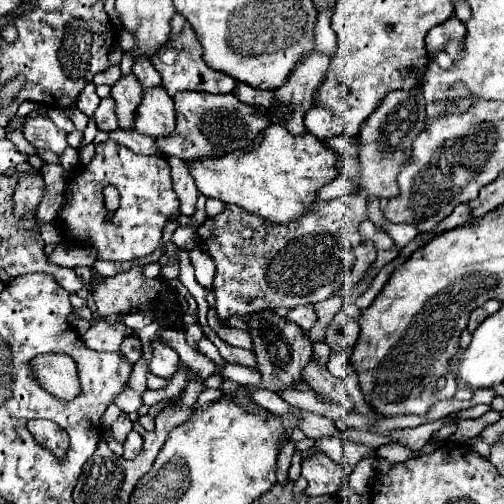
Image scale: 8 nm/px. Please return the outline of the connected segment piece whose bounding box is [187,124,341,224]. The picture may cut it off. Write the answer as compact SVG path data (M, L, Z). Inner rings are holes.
M269 124L259 134L253 148L221 158L189 162L187 166L203 196L217 198L225 204L237 204L245 212L251 212L271 224L285 224L303 216L303 212L311 208L317 198L317 190L339 174L341 160L319 138L307 132L293 136L283 126Z

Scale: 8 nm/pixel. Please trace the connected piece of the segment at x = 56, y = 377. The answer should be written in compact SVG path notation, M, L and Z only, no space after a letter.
M43 354L33 360L33 372L39 384L57 398L73 400L79 394L77 366L71 356Z

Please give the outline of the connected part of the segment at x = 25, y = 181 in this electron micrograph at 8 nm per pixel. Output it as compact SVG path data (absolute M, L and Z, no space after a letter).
M21 176L17 190L15 190L15 214L25 216L37 210L43 196L43 178L35 176Z

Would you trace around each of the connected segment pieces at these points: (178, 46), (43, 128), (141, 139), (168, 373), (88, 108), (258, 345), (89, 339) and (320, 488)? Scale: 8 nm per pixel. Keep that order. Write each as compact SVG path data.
M185 22L185 28L181 34L175 34L169 38L169 42L151 58L151 64L155 66L155 70L161 74L163 78L163 86L167 90L169 96L175 96L177 92L185 92L185 90L197 90L197 92L211 92L211 94L229 94L235 88L235 80L223 72L211 70L205 62L203 62L203 50L201 44L191 28L189 22Z
M35 116L35 118L27 118L23 122L21 128L25 140L41 150L51 150L55 154L61 154L67 148L67 140L65 140L65 132L59 132L55 128L55 124L47 118L47 116Z
M117 128L117 130L109 132L109 138L111 138L111 140L117 140L119 144L123 144L123 146L127 146L127 148L131 148L133 152L167 158L167 154L163 154L163 152L159 152L159 150L155 148L155 138L145 136L145 134L137 132L137 130L121 130L121 128Z
M159 340L151 342L151 350L153 350L153 356L147 362L149 372L155 376L171 378L177 370L177 352L171 350L169 346L163 346Z
M87 84L87 88L83 88L83 92L81 92L81 96L79 96L79 100L77 100L77 104L75 104L85 116L93 116L93 112L95 112L95 108L99 106L99 96L95 94L95 86L93 84Z
M263 310L249 316L249 326L249 334L255 346L253 350L257 354L257 370L261 374L259 386L251 388L265 388L271 392L295 388L295 384L303 380L303 368L307 366L307 362L311 362L311 344L307 340L307 334L297 324L285 324L285 320L281 316L275 316L271 310Z
M97 320L83 336L87 348L97 352L119 352L125 336L135 336L133 328L127 328L123 322L109 324L107 320Z
M317 452L303 462L301 476L307 480L305 492L309 496L337 494L337 490L345 484L347 478L343 468L323 452Z

